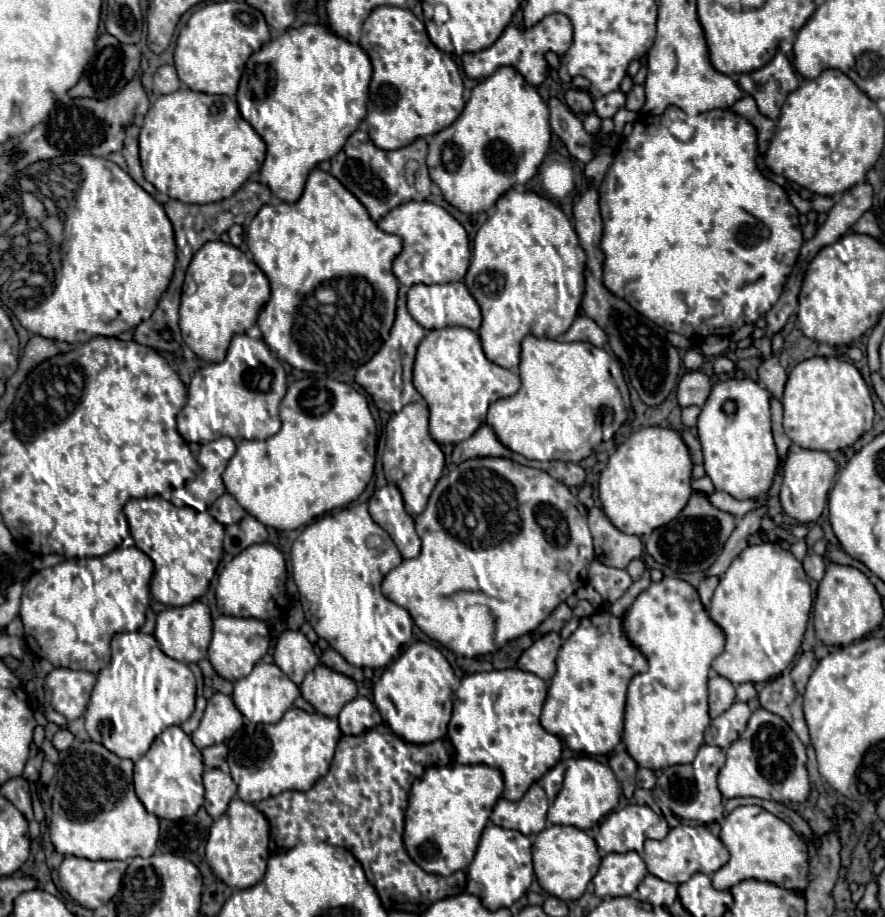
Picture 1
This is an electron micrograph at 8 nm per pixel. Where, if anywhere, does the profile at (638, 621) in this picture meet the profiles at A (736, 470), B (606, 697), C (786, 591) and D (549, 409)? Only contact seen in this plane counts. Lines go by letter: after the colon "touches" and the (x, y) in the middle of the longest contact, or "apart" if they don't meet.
A: apart
B: touches (633, 675)
C: touches (722, 637)
D: apart

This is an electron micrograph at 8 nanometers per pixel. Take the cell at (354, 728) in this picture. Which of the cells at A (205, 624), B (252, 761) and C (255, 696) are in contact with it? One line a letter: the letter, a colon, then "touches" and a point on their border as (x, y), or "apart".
A: apart
B: touches (339, 726)
C: apart

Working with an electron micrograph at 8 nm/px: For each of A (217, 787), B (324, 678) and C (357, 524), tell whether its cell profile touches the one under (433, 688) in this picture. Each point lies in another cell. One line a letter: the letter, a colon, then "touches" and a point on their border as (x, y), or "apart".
A: apart
B: apart
C: touches (398, 654)

